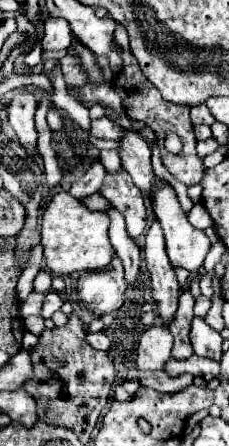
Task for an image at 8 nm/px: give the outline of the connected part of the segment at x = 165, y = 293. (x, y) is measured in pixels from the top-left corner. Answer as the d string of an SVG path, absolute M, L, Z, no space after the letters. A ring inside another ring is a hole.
M157 219L147 231L143 255L145 255L147 269L151 273L151 297L153 297L153 303L157 305L157 315L163 319L165 325L169 325L177 311L179 283L169 263L169 257L165 253L165 239Z

